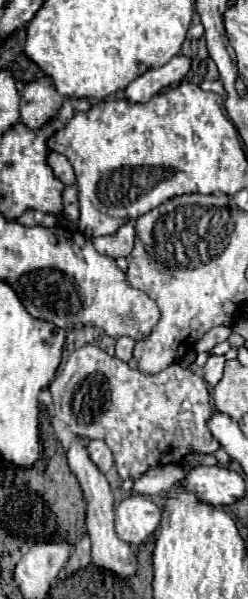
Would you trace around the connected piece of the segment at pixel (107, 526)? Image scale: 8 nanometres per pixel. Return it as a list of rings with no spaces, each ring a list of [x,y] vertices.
[[[74,436],[66,456],[68,456],[68,466],[76,474],[78,482],[84,490],[84,498],[88,502],[86,528],[88,528],[88,536],[92,540],[92,564],[98,568],[106,568],[108,572],[114,572],[116,576],[122,576],[122,580],[126,580],[126,576],[134,576],[136,554],[132,552],[132,546],[126,544],[124,540],[120,540],[118,534],[114,532],[114,494],[110,490],[106,476],[102,472],[98,472],[98,468],[90,460],[90,456],[86,452],[86,442],[82,436]]]

